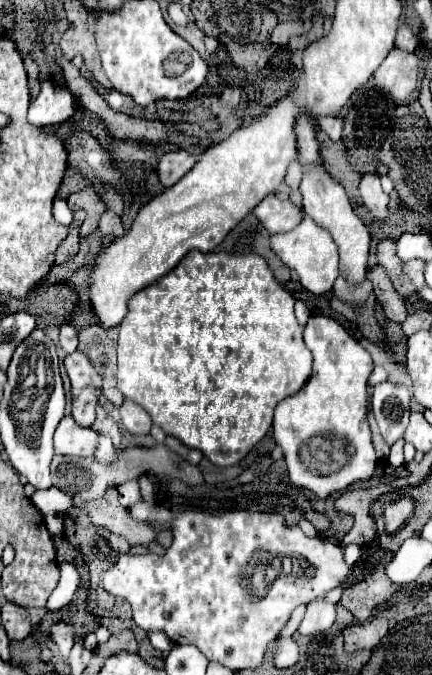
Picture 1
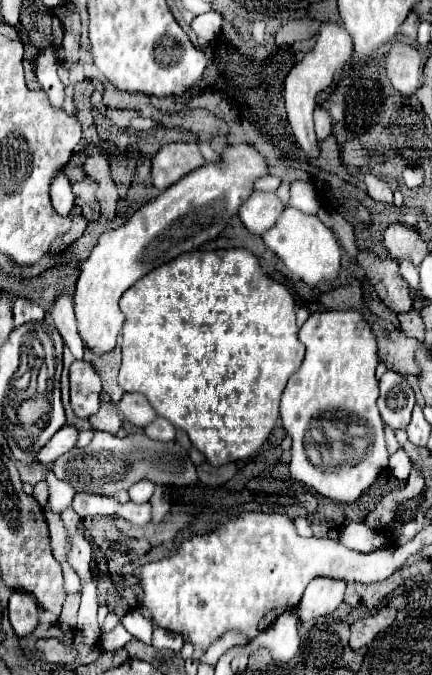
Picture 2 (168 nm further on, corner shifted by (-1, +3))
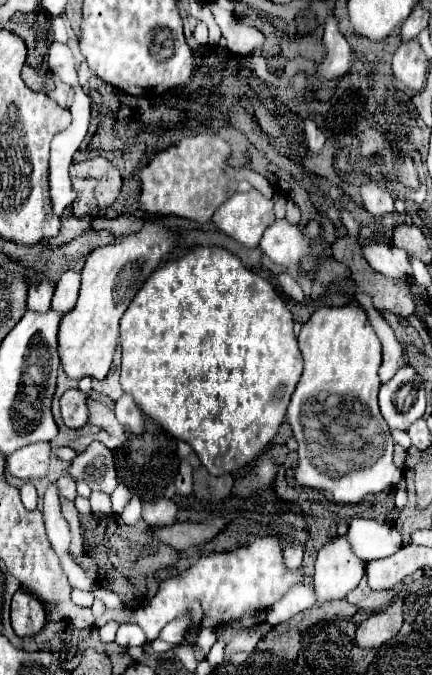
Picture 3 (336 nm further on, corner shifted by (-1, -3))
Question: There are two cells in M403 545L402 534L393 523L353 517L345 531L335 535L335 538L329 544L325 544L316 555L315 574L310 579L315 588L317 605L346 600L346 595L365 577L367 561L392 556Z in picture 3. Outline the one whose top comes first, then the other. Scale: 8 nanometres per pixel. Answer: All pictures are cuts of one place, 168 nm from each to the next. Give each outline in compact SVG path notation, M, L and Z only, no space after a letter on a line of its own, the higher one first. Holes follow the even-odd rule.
M353 517L345 531L354 553L367 561L392 556L404 545L402 534L393 523Z
M340 531L335 538L325 544L316 555L315 574L311 577L315 588L315 597L317 597L317 605L331 601L346 600L346 595L354 590L362 581L366 574L367 560L359 557L354 553L353 546L350 545L346 531Z

